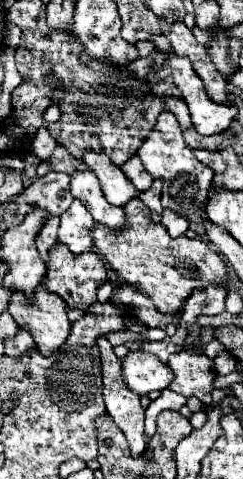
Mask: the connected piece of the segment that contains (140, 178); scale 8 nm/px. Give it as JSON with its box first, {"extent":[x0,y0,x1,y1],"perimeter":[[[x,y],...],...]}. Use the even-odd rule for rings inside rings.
{"extent":[121,154,153,192],"perimeter":[[[137,154],[131,156],[131,158],[121,166],[121,170],[127,174],[129,182],[131,182],[139,192],[141,192],[141,190],[147,190],[147,188],[153,184],[151,174],[143,168],[143,162],[139,160]]]}

